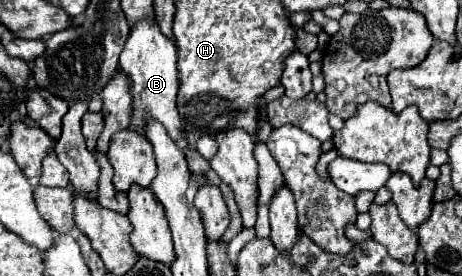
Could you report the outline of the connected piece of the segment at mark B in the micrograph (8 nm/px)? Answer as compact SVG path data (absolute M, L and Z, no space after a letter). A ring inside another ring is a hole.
M147 17L139 23L135 23L129 31L129 37L125 41L125 49L121 53L121 59L119 59L119 67L131 77L133 81L133 119L131 119L131 129L135 131L143 131L143 123L145 123L145 117L153 117L157 121L161 121L167 129L167 133L175 139L175 143L181 147L181 151L187 147L187 141L181 133L181 119L179 119L179 113L177 113L177 105L175 105L175 99L177 99L177 87L179 87L179 81L177 81L177 49L175 49L175 43L161 35L159 31L159 23L155 17Z

